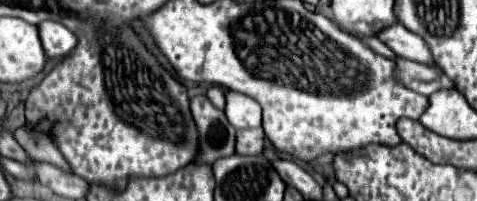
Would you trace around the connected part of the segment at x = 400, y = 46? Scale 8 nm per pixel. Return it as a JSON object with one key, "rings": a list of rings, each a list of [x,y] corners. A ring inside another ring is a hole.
{"rings":[[[396,23],[390,29],[380,31],[378,39],[382,43],[386,43],[396,55],[402,55],[410,61],[416,61],[416,63],[422,63],[428,67],[436,67],[440,71],[438,63],[434,63],[434,59],[432,59],[432,53],[428,53],[424,39],[420,39],[420,35],[408,31],[404,25]]]}

